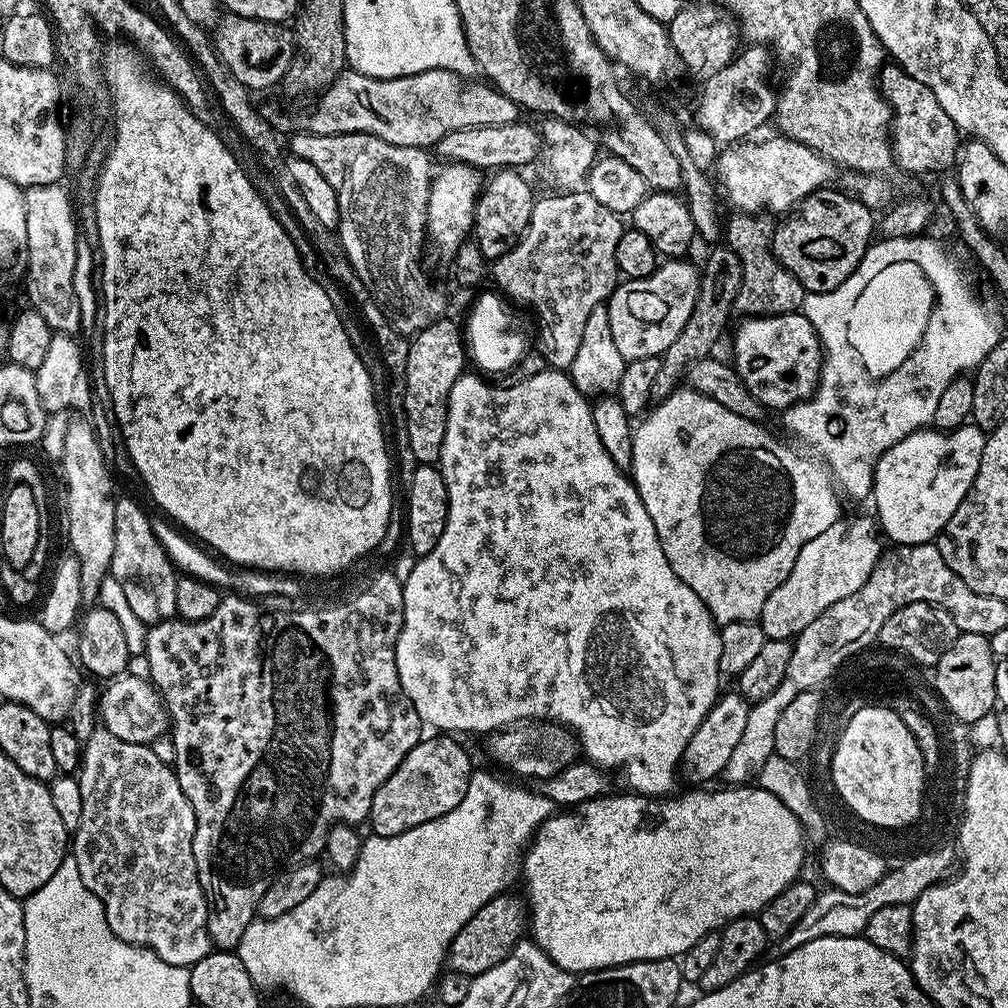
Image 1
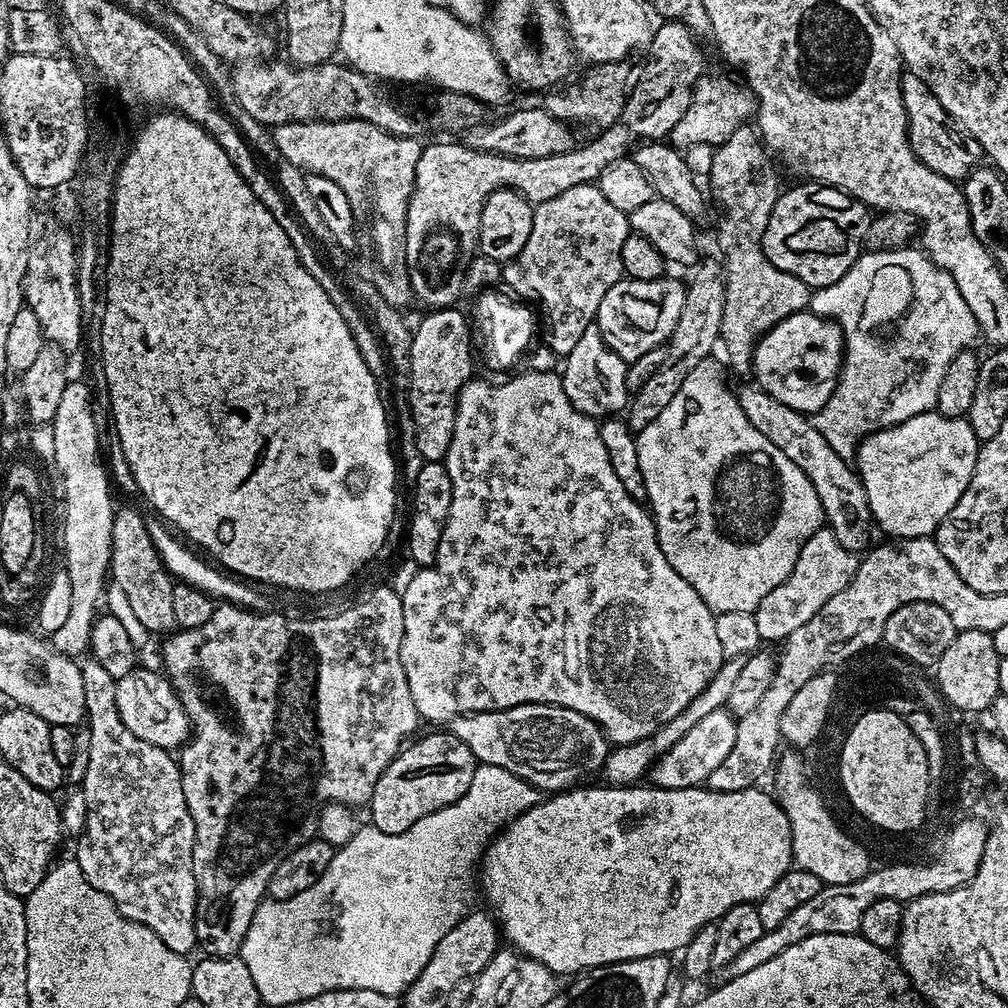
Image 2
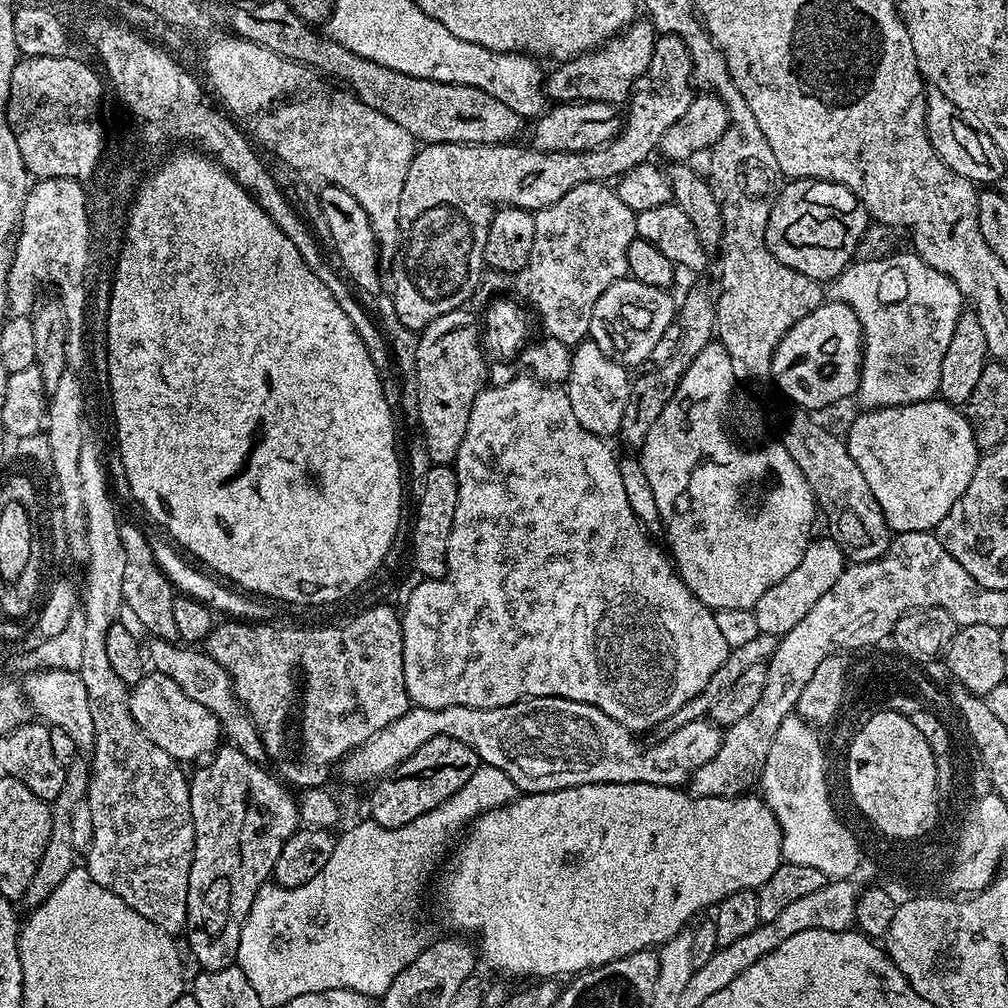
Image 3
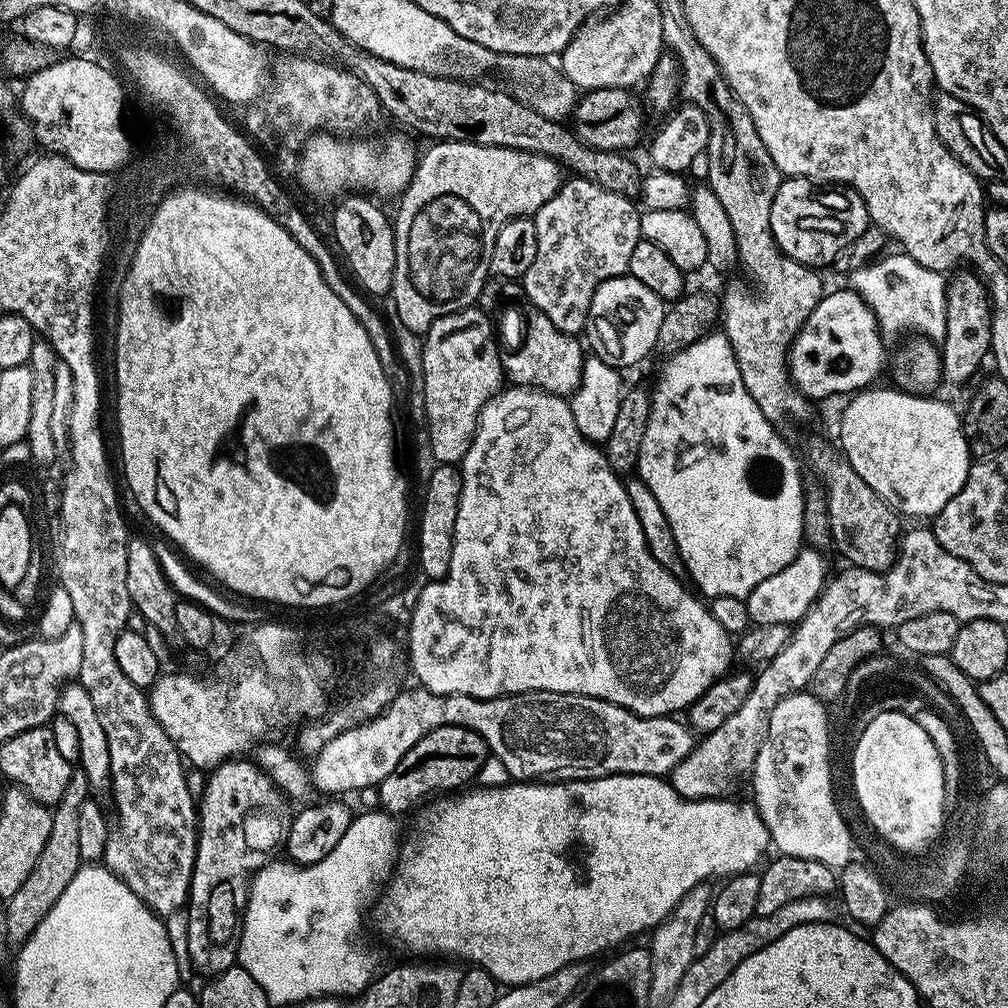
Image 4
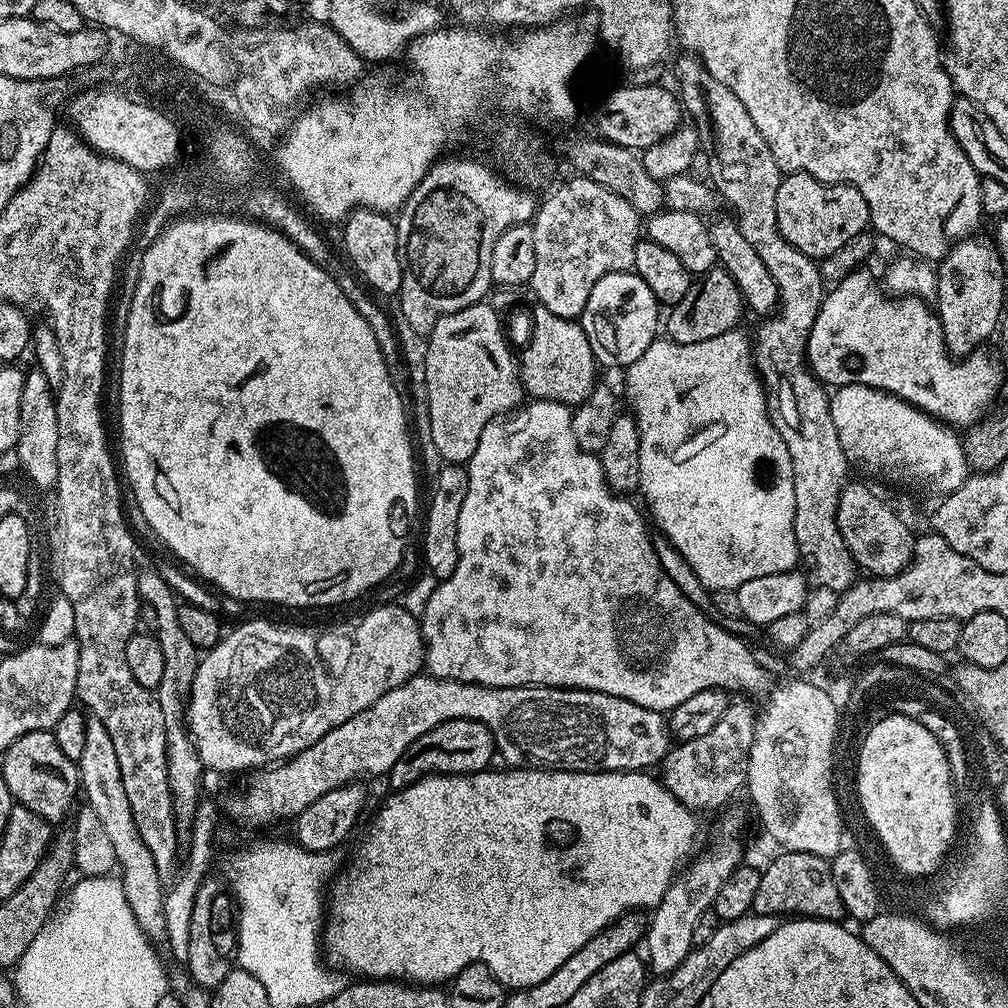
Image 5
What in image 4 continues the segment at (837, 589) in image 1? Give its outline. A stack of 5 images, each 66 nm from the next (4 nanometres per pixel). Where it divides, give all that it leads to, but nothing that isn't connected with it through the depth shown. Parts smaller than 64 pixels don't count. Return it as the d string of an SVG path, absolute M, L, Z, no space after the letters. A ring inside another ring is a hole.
M811 546L801 547L790 566L778 570L778 574L770 574L763 582L758 582L754 590L746 598L748 613L753 625L786 624L795 626L815 604L824 585L829 579L828 564L824 561L825 553Z

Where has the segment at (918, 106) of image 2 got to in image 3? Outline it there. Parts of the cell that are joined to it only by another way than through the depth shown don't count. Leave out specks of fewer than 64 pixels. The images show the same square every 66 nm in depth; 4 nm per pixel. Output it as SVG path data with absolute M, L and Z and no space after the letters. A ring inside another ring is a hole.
M935 90L929 93L924 106L924 129L928 132L928 141L932 144L932 149L938 158L946 166L950 166L954 174L972 181L977 186L995 185L996 179L1005 175L1005 161L994 158L985 137L961 113L957 112L950 98L946 98L941 92Z

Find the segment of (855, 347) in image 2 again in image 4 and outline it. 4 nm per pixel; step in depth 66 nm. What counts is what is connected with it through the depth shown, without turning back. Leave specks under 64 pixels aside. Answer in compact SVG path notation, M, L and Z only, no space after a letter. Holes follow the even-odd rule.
M906 254L877 259L871 265L872 296L870 303L876 315L881 337L919 334L933 342L943 341L946 334L946 280L941 273L926 270Z

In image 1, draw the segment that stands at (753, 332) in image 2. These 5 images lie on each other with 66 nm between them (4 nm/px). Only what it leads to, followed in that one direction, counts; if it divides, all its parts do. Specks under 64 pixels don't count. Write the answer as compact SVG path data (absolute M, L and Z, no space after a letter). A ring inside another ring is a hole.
M736 214L733 217L726 224L726 244L734 250L734 254L738 254L742 262L742 286L736 295L735 311L744 318L800 312L806 293L802 282L798 282L790 270L783 268L772 252L773 221L768 221L771 219L764 214Z

